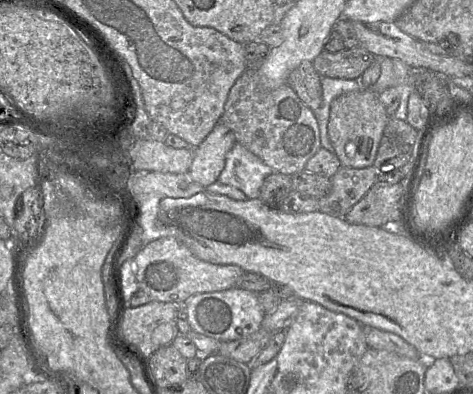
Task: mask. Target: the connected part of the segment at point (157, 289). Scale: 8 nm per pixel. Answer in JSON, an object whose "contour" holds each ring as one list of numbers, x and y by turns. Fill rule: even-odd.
{"contour":[[162,237,144,245,134,257,136,280,152,300,184,304,192,295,231,289,245,272,237,265,213,264,197,258,173,237]]}

